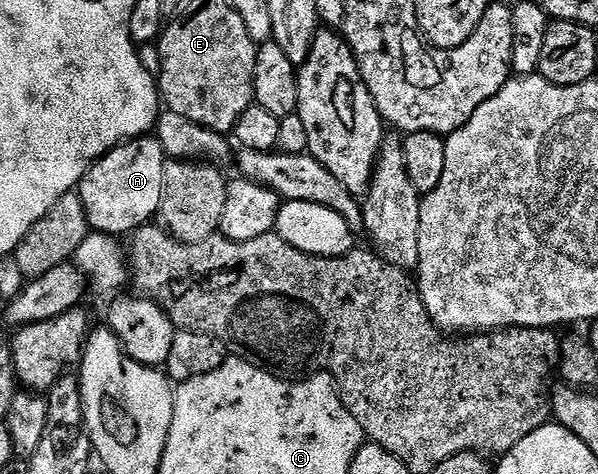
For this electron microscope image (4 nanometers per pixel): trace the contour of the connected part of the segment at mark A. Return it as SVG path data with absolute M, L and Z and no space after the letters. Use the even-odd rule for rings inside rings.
M142 137L121 144L93 164L79 184L90 228L105 235L125 237L146 226L156 216L161 204L166 162L167 156L160 141L156 137Z

